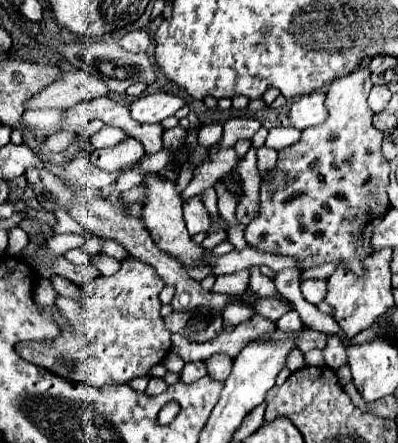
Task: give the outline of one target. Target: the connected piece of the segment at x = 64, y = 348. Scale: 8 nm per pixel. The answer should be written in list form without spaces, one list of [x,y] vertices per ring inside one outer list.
[[[128,257],[128,259],[124,259],[124,265],[116,275],[100,277],[90,287],[82,289],[84,291],[82,311],[84,311],[84,319],[86,319],[84,325],[70,323],[70,327],[74,331],[62,329],[60,337],[56,337],[54,341],[48,341],[48,343],[32,343],[32,341],[18,343],[16,353],[22,359],[26,359],[38,367],[44,367],[58,377],[64,377],[68,381],[82,381],[92,387],[128,383],[134,377],[144,377],[148,373],[148,369],[162,363],[162,359],[170,351],[170,333],[168,333],[168,329],[164,329],[164,321],[160,317],[162,303],[158,299],[158,293],[162,291],[162,287],[164,287],[164,281],[156,275],[152,265],[142,263],[134,257]]]

